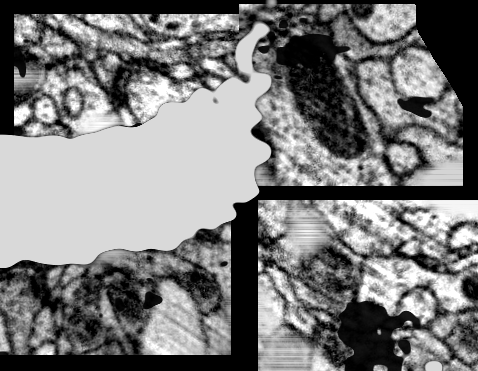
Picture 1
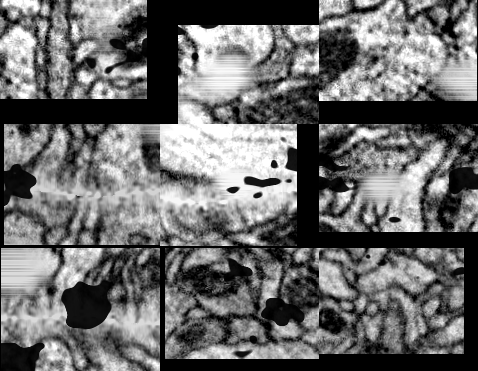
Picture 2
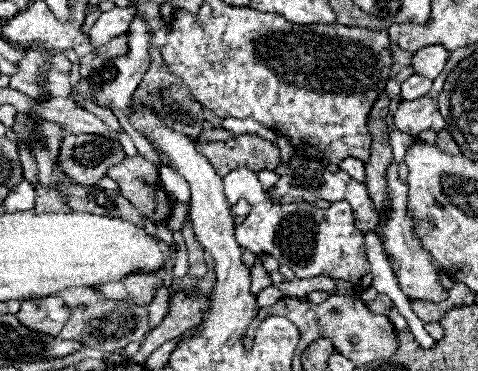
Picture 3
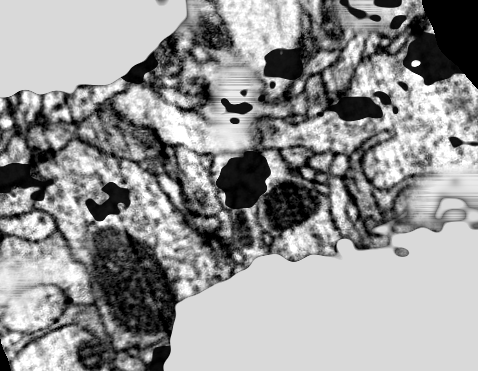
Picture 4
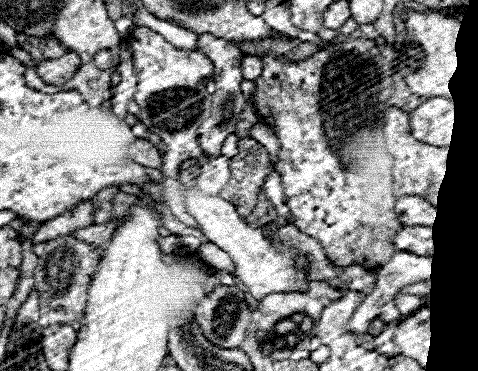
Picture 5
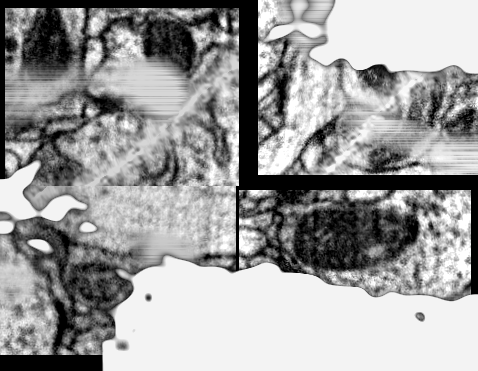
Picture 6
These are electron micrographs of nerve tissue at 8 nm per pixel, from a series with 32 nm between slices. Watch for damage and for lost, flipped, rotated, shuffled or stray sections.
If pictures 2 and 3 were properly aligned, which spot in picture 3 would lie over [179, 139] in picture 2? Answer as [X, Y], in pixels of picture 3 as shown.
[96, 246]

